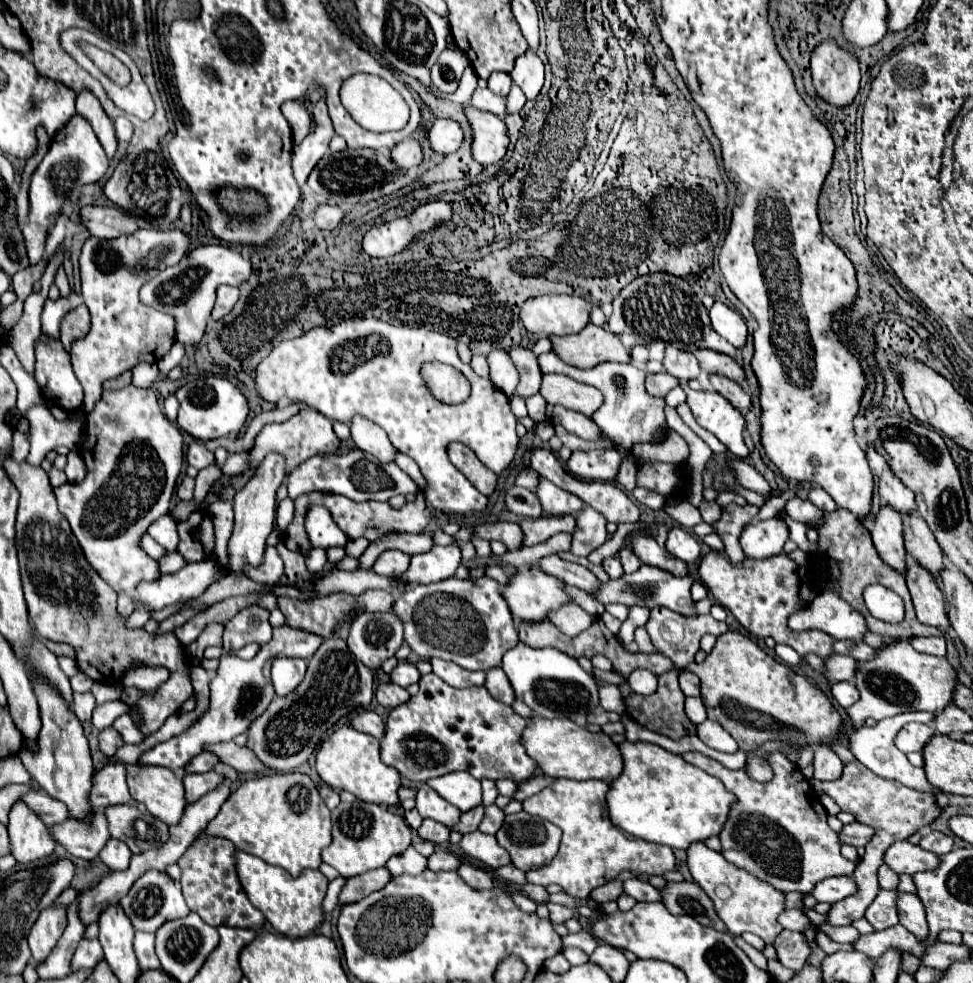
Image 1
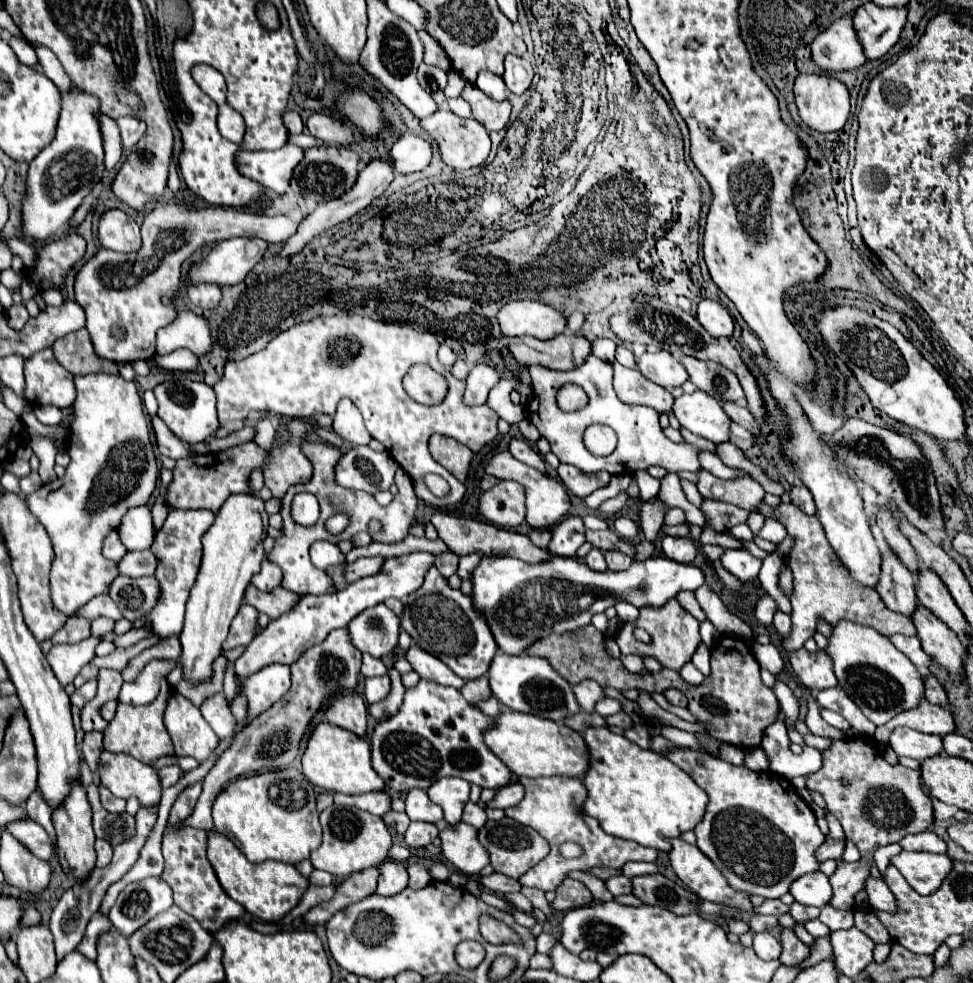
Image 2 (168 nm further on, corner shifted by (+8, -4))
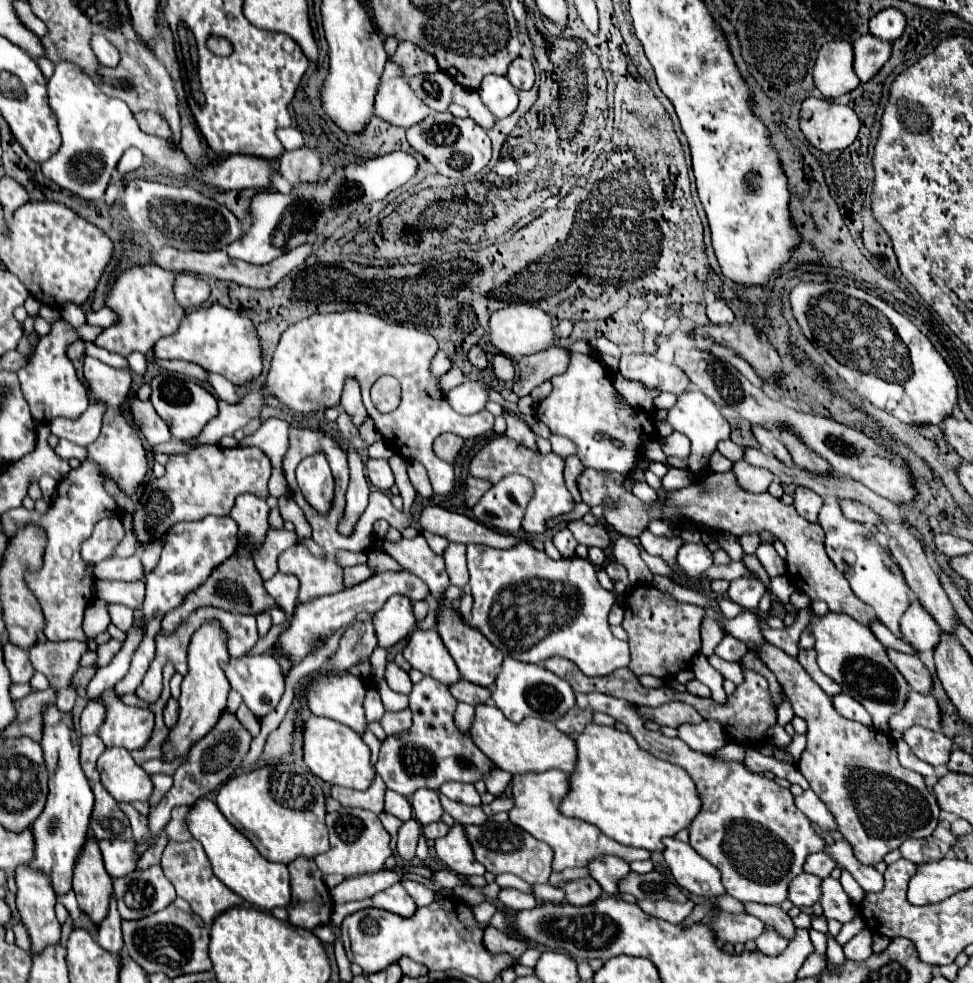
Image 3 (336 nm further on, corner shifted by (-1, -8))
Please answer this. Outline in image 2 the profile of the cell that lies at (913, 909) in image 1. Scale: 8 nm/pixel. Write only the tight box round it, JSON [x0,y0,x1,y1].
[865,875,897,911]

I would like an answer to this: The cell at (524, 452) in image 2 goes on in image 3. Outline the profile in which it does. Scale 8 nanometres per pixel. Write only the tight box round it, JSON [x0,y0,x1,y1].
[504,413,538,451]

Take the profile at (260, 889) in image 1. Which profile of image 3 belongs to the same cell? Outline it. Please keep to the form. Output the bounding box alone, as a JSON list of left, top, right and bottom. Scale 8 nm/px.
[186,797,292,911]

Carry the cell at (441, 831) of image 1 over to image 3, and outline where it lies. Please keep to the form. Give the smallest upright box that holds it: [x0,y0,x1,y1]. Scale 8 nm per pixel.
[422,821,450,839]

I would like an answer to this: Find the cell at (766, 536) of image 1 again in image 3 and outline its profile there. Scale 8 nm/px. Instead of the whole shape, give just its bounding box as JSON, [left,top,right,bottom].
[728,575,766,609]

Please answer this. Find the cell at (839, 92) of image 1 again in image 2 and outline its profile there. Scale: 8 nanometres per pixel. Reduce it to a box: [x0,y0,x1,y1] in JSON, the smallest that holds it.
[795,73,849,133]

